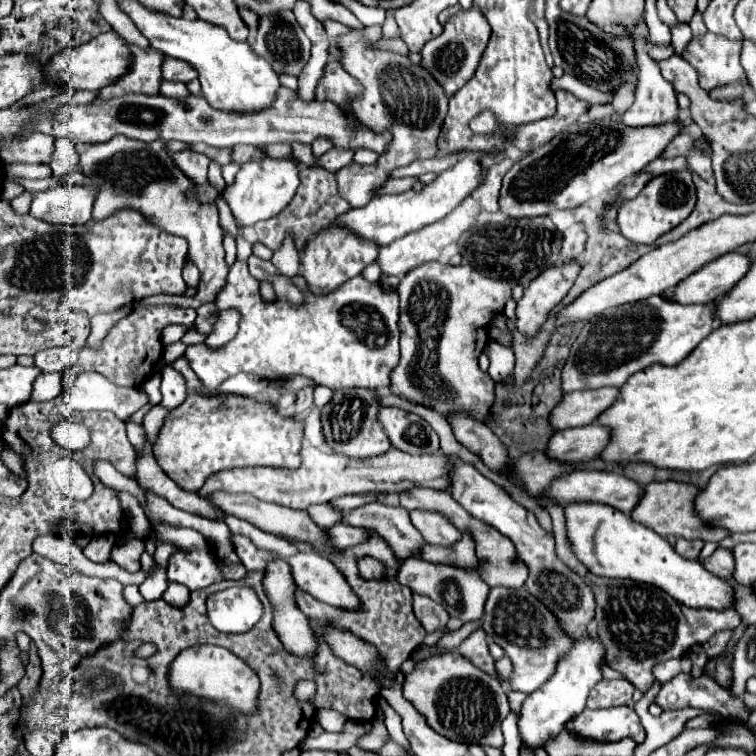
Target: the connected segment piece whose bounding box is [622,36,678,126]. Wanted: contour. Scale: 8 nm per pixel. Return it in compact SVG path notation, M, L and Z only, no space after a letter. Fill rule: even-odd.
M641 36L635 38L635 50L637 54L638 77L636 83L636 98L634 104L622 114L622 122L628 126L656 126L678 120L678 102L676 102L676 90L668 80L662 78L658 64L648 55L646 40Z

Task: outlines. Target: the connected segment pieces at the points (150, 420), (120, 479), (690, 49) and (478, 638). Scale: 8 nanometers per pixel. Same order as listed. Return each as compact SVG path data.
M156 404L146 416L144 416L144 430L146 436L150 440L150 444L154 446L158 440L158 432L160 432L160 424L164 424L164 416L168 414L168 410L164 410L160 404Z
M98 462L98 464L96 464L96 476L98 476L104 484L108 484L108 486L114 486L114 488L120 488L120 490L126 490L126 492L134 494L134 496L138 498L140 506L144 506L144 492L142 492L142 488L138 486L138 482L134 482L132 478L122 476L120 472L116 472L116 468L114 468L112 464L108 464L108 462Z
M706 32L686 44L682 58L698 72L700 86L712 90L746 78L740 66L740 48L742 40L728 40L720 34Z
M476 628L460 646L458 646L458 654L462 654L464 658L468 658L476 668L484 670L486 674L496 674L494 668L494 658L488 652L488 644L486 644L486 632L482 628Z

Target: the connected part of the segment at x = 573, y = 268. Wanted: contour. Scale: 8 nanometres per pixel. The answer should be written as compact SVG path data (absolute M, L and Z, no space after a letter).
M572 260L544 270L526 286L524 296L518 300L516 308L516 326L524 338L534 338L540 332L548 312L552 312L562 302L562 296L568 294L578 272L580 264Z

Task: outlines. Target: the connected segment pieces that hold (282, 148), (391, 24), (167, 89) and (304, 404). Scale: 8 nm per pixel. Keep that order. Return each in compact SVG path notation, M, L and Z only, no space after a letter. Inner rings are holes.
M270 144L263 148L271 158L288 158L291 155L292 149L290 145L287 144Z
M388 12L388 18L386 18L384 26L382 26L382 36L384 36L386 40L390 40L390 38L400 38L398 24L396 24L396 20L394 20L394 12Z
M162 80L160 94L180 100L180 98L186 98L188 96L188 88L184 84L180 84L180 82L166 82L166 80Z
M306 386L296 394L296 414L294 414L294 418L298 418L308 406L312 406L312 392L314 392L314 388Z

